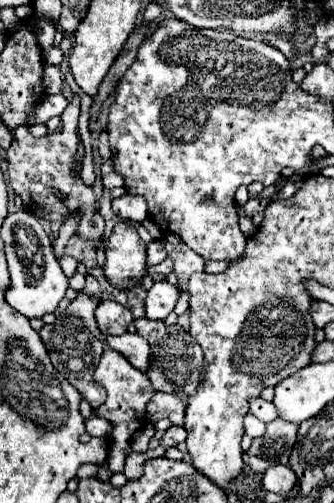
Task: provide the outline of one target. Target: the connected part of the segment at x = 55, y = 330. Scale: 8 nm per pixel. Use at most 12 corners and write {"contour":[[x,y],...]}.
{"contour":[[79,293],[65,315],[43,325],[53,367],[91,407],[105,403],[93,381],[105,335],[93,311],[99,297]]}

